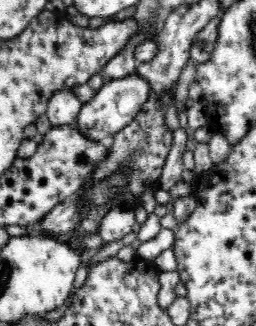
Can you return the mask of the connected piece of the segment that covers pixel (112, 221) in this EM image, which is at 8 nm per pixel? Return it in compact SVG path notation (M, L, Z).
M111 206L100 219L98 234L103 238L105 243L119 241L119 239L125 237L131 231L131 227L133 227L135 221L133 209Z

